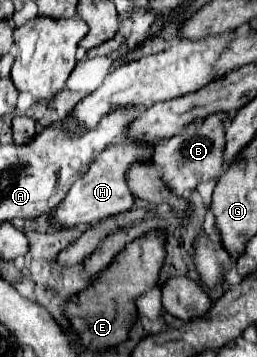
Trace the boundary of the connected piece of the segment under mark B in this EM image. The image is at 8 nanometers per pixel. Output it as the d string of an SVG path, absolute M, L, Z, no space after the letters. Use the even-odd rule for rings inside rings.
M216 112L206 116L198 124L188 124L174 138L156 144L152 160L162 170L162 182L172 190L174 196L190 196L200 182L212 180L224 168L224 146L226 146L226 122L232 116L228 112Z

